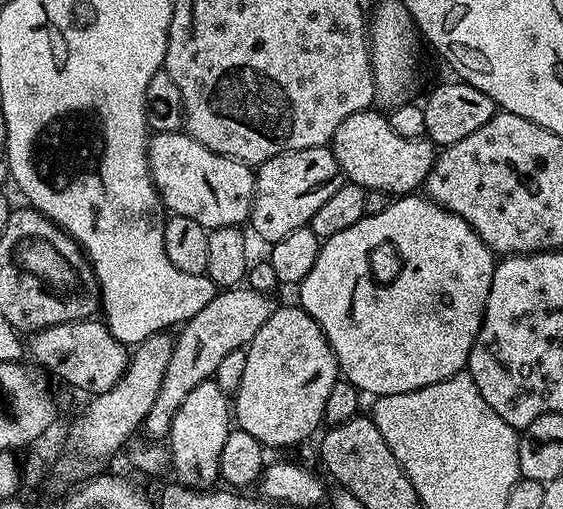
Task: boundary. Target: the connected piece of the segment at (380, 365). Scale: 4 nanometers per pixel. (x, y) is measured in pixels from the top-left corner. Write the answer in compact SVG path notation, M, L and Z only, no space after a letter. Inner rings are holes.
M400 195L378 215L364 216L354 227L346 227L346 231L338 231L338 235L327 238L321 244L320 254L310 267L310 275L298 286L300 292L299 308L304 309L320 324L321 331L330 343L332 353L336 357L336 364L343 380L349 381L361 394L372 393L373 398L394 395L395 393L409 393L427 385L450 379L456 373L465 372L468 356L474 347L474 339L480 330L484 318L486 299L490 295L490 283L494 279L497 258L484 240L458 215L437 205L435 201L424 195Z

